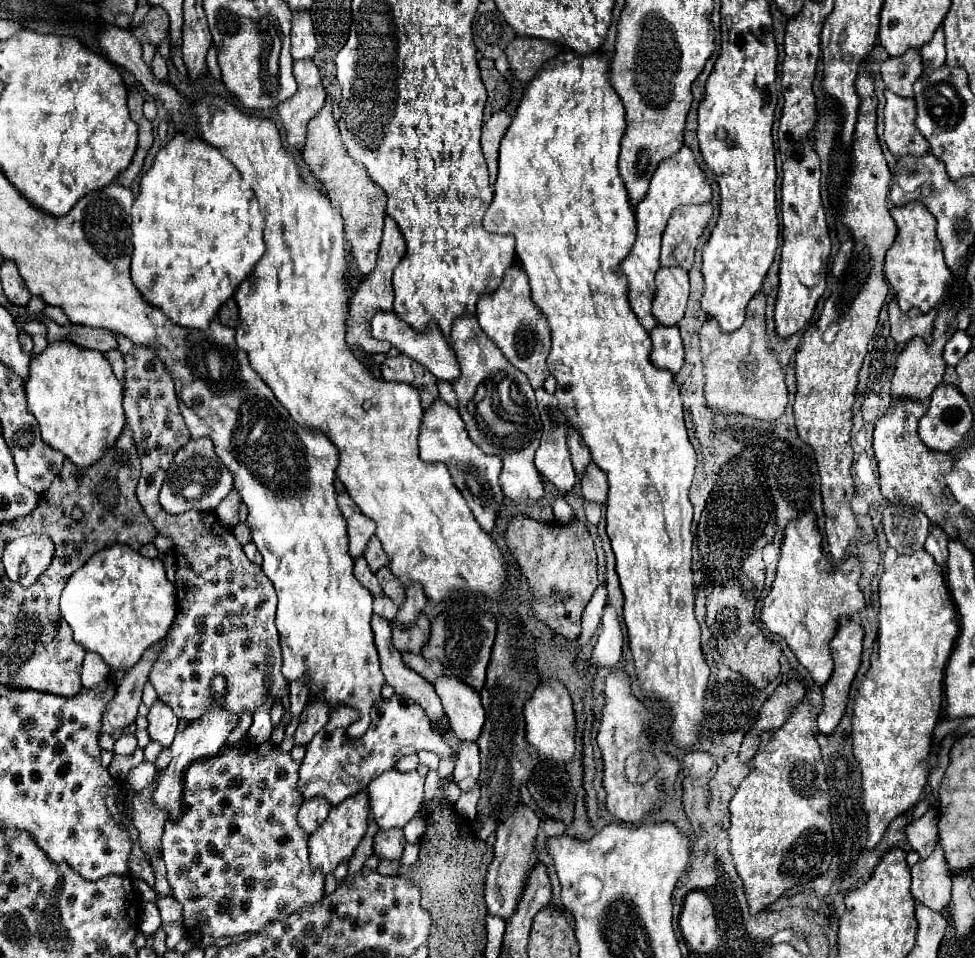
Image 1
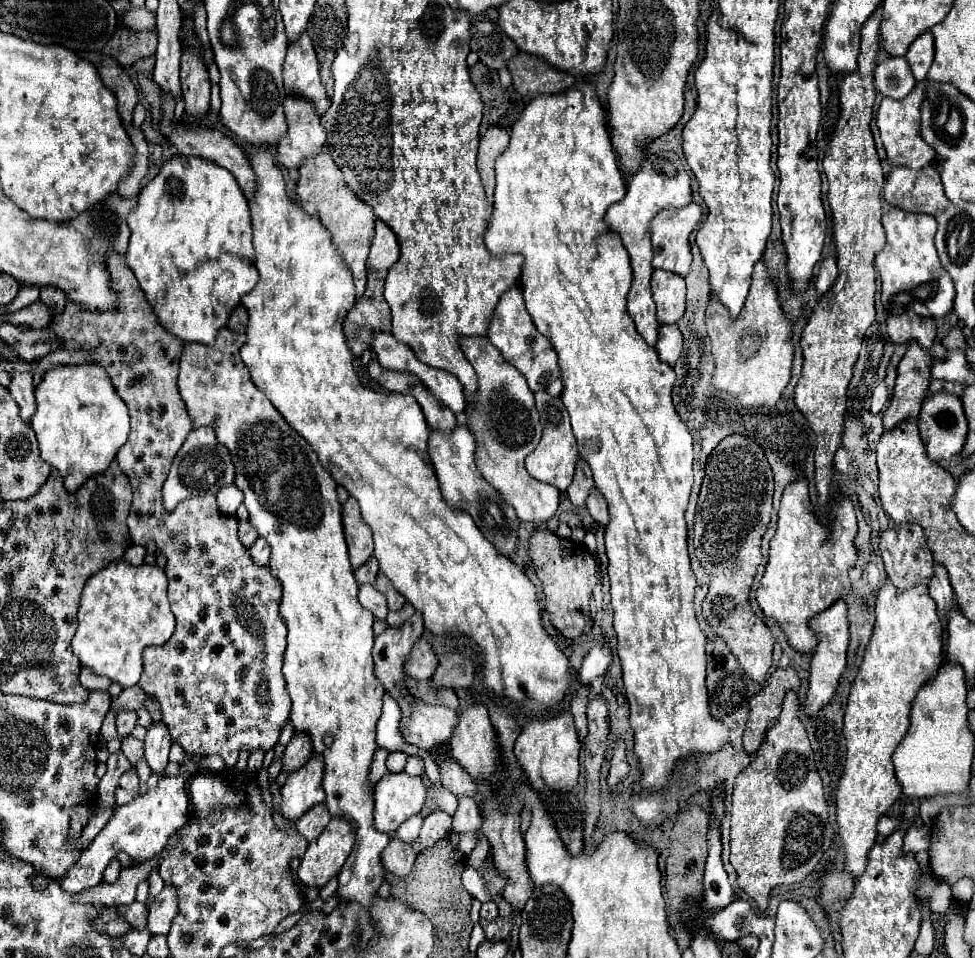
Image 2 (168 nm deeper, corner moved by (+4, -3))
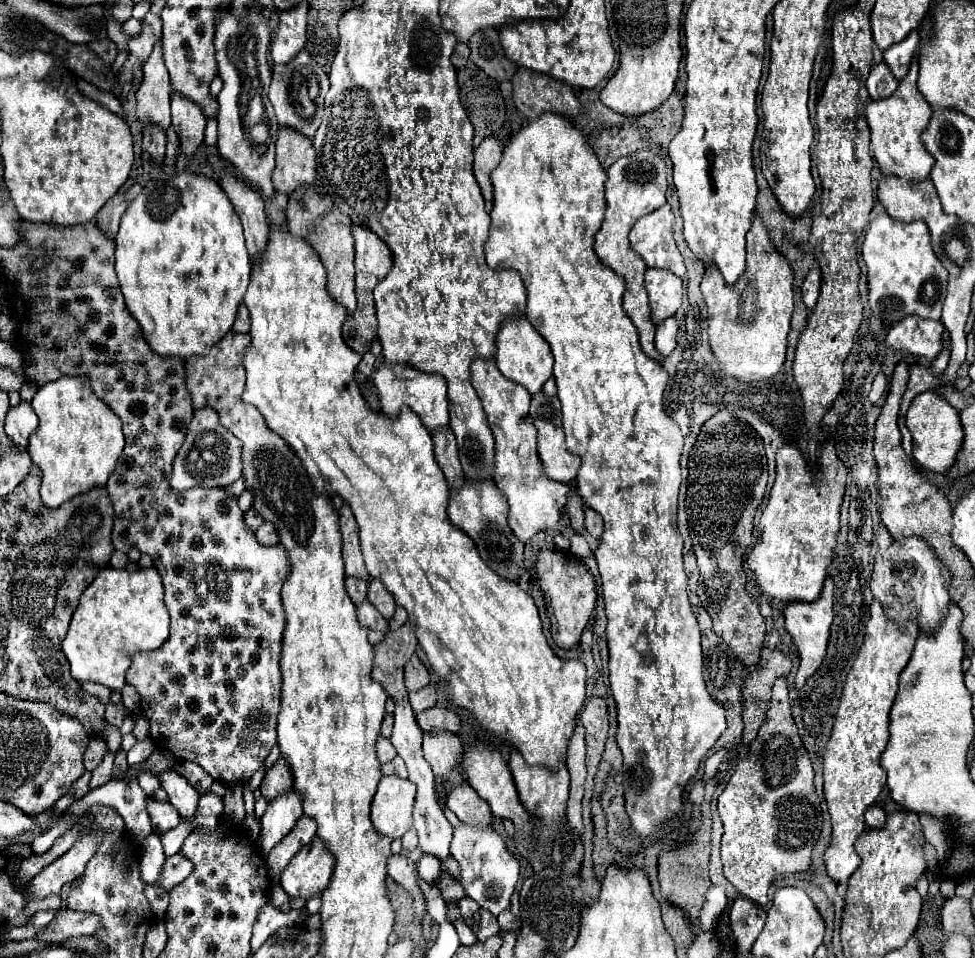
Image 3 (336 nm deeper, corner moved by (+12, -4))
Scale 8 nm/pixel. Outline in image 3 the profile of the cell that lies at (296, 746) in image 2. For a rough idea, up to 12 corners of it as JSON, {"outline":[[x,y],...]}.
{"outline":[[279,759],[267,769],[261,793],[273,799],[293,787],[291,767]]}

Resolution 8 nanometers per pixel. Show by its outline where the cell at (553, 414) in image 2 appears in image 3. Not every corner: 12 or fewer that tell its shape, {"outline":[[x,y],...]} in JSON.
{"outline":[[535,393],[543,473],[573,483],[581,459],[565,449],[557,397]]}

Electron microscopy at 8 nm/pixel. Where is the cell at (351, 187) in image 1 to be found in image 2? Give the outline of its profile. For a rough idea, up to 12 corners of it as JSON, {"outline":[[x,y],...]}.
{"outline":[[327,148],[299,168],[297,198],[317,216],[365,292],[373,208],[351,196]]}

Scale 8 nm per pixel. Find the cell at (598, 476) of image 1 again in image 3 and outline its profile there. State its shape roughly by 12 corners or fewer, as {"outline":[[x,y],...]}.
{"outline":[[585,509],[585,527],[599,539],[603,519],[597,511]]}

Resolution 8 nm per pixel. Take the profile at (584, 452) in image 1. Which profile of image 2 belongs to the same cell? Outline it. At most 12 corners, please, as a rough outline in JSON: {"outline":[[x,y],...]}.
{"outline":[[585,460],[577,462],[573,482],[567,488],[575,508],[585,506],[593,488]]}

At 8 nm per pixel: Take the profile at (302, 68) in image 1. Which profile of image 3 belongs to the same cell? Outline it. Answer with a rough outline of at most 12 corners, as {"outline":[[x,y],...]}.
{"outline":[[291,129],[277,133],[273,185],[313,185],[315,147]]}

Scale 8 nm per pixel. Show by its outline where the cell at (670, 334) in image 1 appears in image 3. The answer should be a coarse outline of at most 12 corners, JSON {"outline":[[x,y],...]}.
{"outline":[[675,317],[657,325],[655,347],[661,357],[671,355],[677,339]]}

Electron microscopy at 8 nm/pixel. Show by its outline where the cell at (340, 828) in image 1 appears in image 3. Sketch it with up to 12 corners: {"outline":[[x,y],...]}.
{"outline":[[319,837],[305,845],[281,873],[291,897],[321,895],[335,855]]}

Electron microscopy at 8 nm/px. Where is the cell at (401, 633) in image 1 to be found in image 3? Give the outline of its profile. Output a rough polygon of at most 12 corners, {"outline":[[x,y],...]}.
{"outline":[[413,655],[405,665],[405,685],[419,691],[431,681],[427,667]]}

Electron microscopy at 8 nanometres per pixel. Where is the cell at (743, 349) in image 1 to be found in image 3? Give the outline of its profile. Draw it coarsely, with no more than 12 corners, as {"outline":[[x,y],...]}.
{"outline":[[761,219],[735,287],[701,293],[723,375],[773,379],[793,315],[789,263]]}

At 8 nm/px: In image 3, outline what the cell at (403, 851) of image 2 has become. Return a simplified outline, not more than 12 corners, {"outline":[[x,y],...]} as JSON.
{"outline":[[403,855],[387,859],[387,875],[415,897],[417,921],[423,919],[423,895],[413,861]]}

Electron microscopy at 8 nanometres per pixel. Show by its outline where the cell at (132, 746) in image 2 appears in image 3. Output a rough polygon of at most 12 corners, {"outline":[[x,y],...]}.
{"outline":[[151,739],[137,741],[127,751],[127,763],[149,759],[155,745]]}

